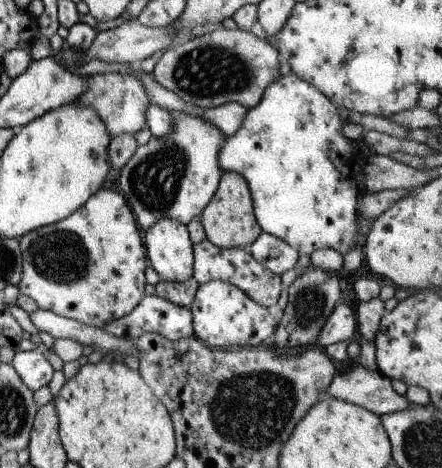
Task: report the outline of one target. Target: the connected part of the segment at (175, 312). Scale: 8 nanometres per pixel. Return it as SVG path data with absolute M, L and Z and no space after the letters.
M143 295L137 306L129 314L109 322L106 330L111 335L127 340L135 340L139 335L153 333L170 341L182 341L194 336L192 316L187 307L159 298L157 295Z

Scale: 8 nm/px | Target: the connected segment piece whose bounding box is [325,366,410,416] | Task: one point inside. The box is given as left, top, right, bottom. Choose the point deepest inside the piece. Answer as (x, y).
(369, 389)

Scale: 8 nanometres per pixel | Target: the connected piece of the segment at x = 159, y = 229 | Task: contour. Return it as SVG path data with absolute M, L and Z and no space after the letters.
M159 218L143 234L148 264L161 281L186 281L192 276L193 247L184 224Z

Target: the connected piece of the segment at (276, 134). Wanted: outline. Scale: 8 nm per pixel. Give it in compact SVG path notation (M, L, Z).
M293 73L286 74L284 77L276 78L269 83L263 91L261 100L247 111L241 126L230 137L224 136L223 144L220 146L218 154L218 165L223 171L233 171L240 174L247 183L250 197L252 200L252 211L256 218L257 224L262 232L276 236L286 242L291 248L294 248L299 255L311 254L313 250L320 248L333 248L340 252L342 256L356 243L358 230L356 225L357 203L358 200L369 193L362 183L361 165L365 160L361 154L353 152L351 140L344 138L339 132L339 127L345 124L342 122L337 113L337 107L321 94L314 86L311 86L303 79L297 78Z

